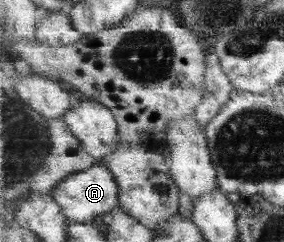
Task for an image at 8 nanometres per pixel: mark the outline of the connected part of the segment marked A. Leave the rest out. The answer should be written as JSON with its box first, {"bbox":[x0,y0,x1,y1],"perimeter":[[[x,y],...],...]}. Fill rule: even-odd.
{"bbox":[52,163,121,224],"perimeter":[[[100,163],[88,168],[86,171],[78,171],[63,179],[52,195],[62,206],[66,219],[73,223],[91,224],[101,215],[114,211],[121,207],[119,200],[119,185],[115,175],[108,167]]]}

